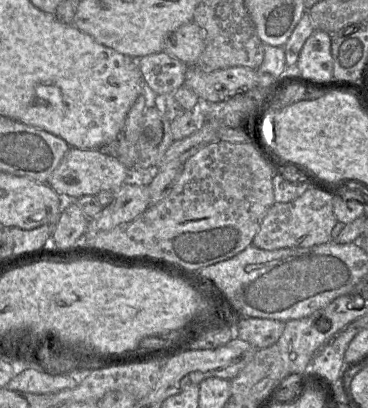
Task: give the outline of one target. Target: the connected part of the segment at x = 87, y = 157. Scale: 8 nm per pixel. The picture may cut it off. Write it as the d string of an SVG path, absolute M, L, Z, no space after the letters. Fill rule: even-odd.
M71 147L52 172L47 184L58 194L78 199L85 195L96 196L101 191L116 191L130 181L130 170L114 154L101 149L78 149Z

